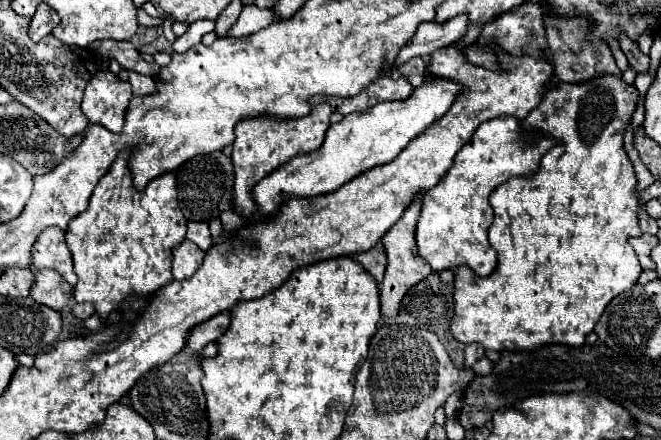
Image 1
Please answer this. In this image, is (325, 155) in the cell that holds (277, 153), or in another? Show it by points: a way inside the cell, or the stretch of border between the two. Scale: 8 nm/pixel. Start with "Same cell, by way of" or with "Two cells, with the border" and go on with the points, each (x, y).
Two cells, with the border (264, 178), (280, 166), (286, 165), (286, 162), (297, 157), (298, 154), (309, 154), (314, 153), (314, 150), (318, 150), (322, 146), (329, 128)

